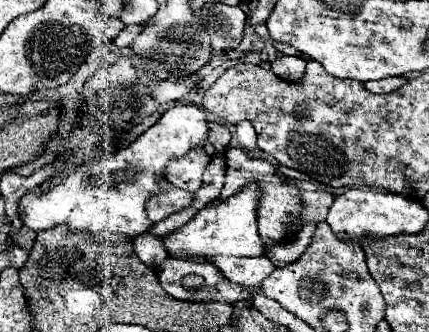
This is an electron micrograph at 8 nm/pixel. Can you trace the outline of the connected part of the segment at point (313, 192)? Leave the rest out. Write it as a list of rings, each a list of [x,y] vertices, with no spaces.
[[[279,173],[279,176],[282,180],[286,180],[286,182],[296,182],[296,184],[298,184],[300,194],[302,194],[304,204],[306,204],[304,210],[302,210],[304,222],[312,222],[312,220],[324,222],[324,220],[326,220],[326,214],[328,214],[328,210],[330,210],[330,206],[332,206],[332,202],[334,202],[334,198],[332,198],[330,192],[326,192],[326,190],[314,186],[311,182],[290,180],[290,178],[281,173]]]

